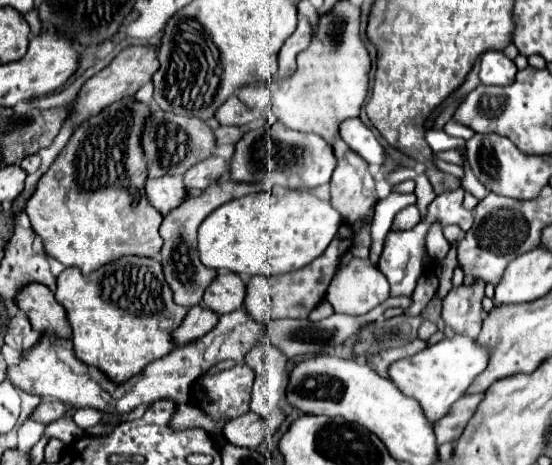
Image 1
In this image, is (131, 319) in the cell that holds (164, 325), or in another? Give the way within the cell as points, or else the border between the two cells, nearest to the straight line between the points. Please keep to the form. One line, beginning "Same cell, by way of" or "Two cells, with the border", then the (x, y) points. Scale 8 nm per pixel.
Same cell, by way of (162, 320)

